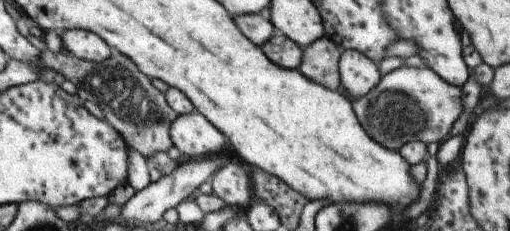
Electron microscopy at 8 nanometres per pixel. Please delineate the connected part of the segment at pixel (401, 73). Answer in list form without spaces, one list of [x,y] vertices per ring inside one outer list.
[[[400,66],[380,78],[366,95],[352,102],[354,115],[370,139],[394,151],[408,142],[438,143],[462,111],[460,88],[440,79],[430,68]]]

